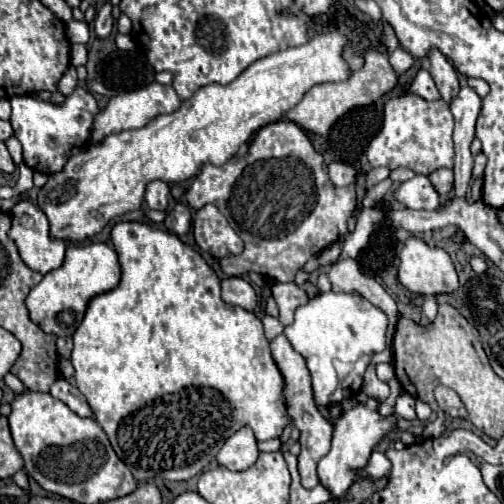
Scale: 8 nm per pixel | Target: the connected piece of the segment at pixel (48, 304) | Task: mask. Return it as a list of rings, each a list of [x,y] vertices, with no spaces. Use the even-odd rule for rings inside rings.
[[[103,242],[73,244],[67,248],[63,266],[45,274],[43,280],[25,298],[29,316],[45,332],[55,334],[57,338],[73,336],[85,316],[87,302],[97,294],[113,290],[119,284],[119,278],[121,278],[121,268],[117,262],[117,254],[109,244]]]

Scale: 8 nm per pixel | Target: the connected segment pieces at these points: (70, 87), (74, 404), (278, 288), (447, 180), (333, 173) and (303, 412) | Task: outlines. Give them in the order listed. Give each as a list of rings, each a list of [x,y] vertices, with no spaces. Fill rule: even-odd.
[[[69,66],[67,72],[63,74],[63,78],[59,80],[59,88],[57,88],[57,90],[59,90],[59,94],[63,94],[63,96],[67,98],[67,96],[71,96],[71,92],[77,88],[77,84],[79,84],[79,82],[77,82],[77,72],[75,72],[73,66]]]
[[[59,378],[55,380],[55,384],[51,384],[51,396],[65,402],[77,416],[83,416],[83,418],[93,418],[93,410],[91,406],[87,404],[87,398],[73,386],[69,384],[65,378]]]
[[[273,284],[271,286],[271,294],[279,306],[279,320],[289,326],[293,322],[295,310],[305,304],[309,298],[307,294],[297,286],[297,284]]]
[[[439,168],[429,178],[441,196],[447,196],[453,190],[453,170],[451,168]]]
[[[331,162],[329,164],[329,176],[331,176],[331,182],[335,186],[347,186],[355,180],[355,168],[351,164],[345,164],[345,162]]]
[[[277,336],[271,342],[271,354],[275,358],[275,364],[281,372],[281,376],[283,376],[283,400],[285,400],[285,406],[287,406],[287,414],[289,414],[293,426],[301,432],[301,436],[299,436],[299,444],[301,444],[301,452],[299,452],[301,484],[303,484],[303,488],[315,488],[319,484],[319,476],[315,472],[315,466],[317,466],[319,458],[329,452],[333,422],[317,410],[317,406],[313,402],[313,394],[311,394],[311,376],[309,376],[309,370],[305,366],[305,360],[299,352],[293,350],[293,346],[289,344],[289,340],[285,336]]]

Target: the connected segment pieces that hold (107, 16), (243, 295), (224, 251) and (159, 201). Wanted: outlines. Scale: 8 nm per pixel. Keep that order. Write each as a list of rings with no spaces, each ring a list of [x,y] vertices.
[[[105,2],[105,4],[99,8],[97,16],[95,16],[95,34],[97,34],[99,38],[107,38],[107,36],[109,36],[109,32],[111,32],[111,28],[113,28],[111,4],[109,4],[109,2]]]
[[[225,278],[221,282],[221,290],[223,290],[223,300],[227,304],[241,306],[249,312],[253,312],[253,308],[257,306],[257,294],[253,286],[243,278]]]
[[[213,204],[201,208],[195,214],[193,236],[197,246],[213,258],[237,256],[239,252],[243,252],[243,240],[237,236],[237,232],[227,224],[227,218]]]
[[[153,180],[147,184],[145,188],[145,202],[151,210],[163,210],[167,208],[167,202],[169,200],[169,186],[161,180]]]

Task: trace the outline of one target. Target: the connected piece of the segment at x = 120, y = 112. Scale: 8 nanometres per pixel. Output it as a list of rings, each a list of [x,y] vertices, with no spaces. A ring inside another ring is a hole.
[[[153,82],[141,90],[120,93],[109,100],[109,104],[103,112],[97,114],[93,128],[91,128],[91,142],[105,138],[105,136],[111,136],[115,132],[143,128],[143,124],[147,124],[147,120],[153,120],[155,116],[175,112],[175,108],[179,108],[179,104],[181,104],[181,98],[177,96],[177,92],[171,86],[163,86],[157,82]]]

